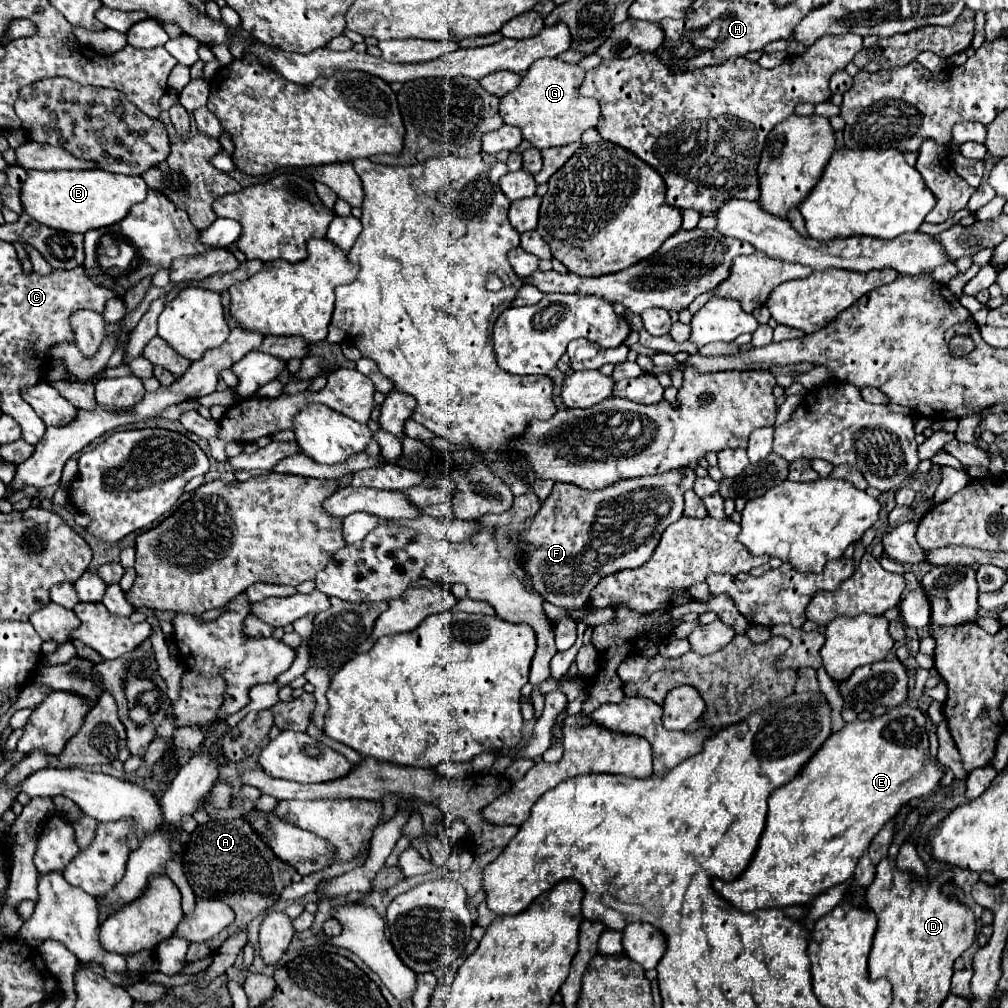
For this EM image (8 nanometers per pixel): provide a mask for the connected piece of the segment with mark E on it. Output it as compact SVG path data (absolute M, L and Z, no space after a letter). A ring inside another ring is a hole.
M900 704L880 718L846 724L842 730L834 732L816 754L812 754L792 782L776 788L770 794L766 828L748 868L734 882L714 878L712 888L726 902L744 912L810 904L828 888L848 880L858 858L864 854L882 826L892 820L896 812L912 798L930 794L940 782L942 774L944 768L934 764L928 752L926 714L916 706Z

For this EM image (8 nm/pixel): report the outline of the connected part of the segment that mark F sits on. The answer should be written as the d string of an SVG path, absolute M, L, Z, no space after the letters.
M684 466L660 476L620 480L612 484L612 488L604 488L600 492L588 492L584 488L576 488L574 484L554 484L552 494L546 502L542 502L532 526L522 534L522 540L528 544L524 568L534 580L536 592L540 592L552 604L576 604L578 598L580 604L588 604L588 594L602 578L624 568L642 566L652 556L666 526L680 520L684 510L684 492L692 488L694 482L696 472Z

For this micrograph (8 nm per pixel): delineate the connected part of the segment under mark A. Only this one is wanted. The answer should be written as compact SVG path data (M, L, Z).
M244 818L210 820L208 824L198 826L184 844L182 868L196 898L220 900L228 904L236 914L236 920L228 928L224 928L220 936L214 936L212 940L206 942L190 944L186 956L188 964L216 954L216 950L228 936L246 928L258 914L272 908L280 892L284 890L284 872L286 872L286 886L292 882L292 874L296 872L290 864L274 856L274 852L260 840L260 836L250 828L250 824Z

